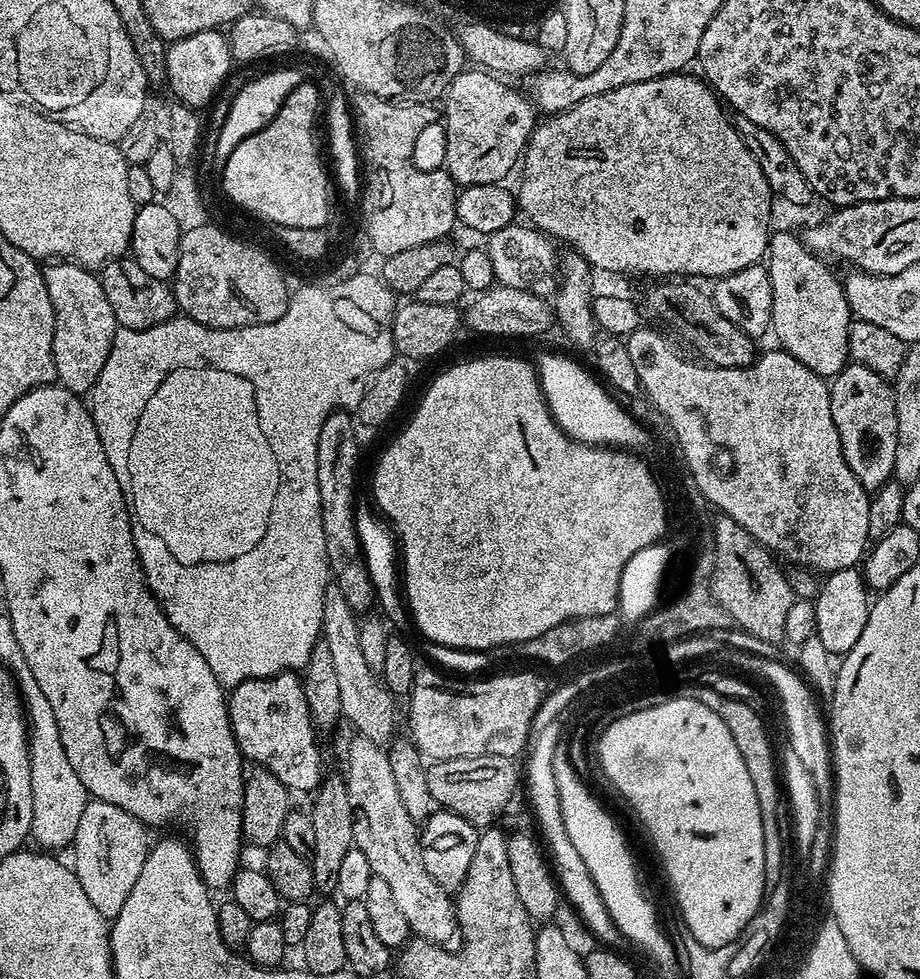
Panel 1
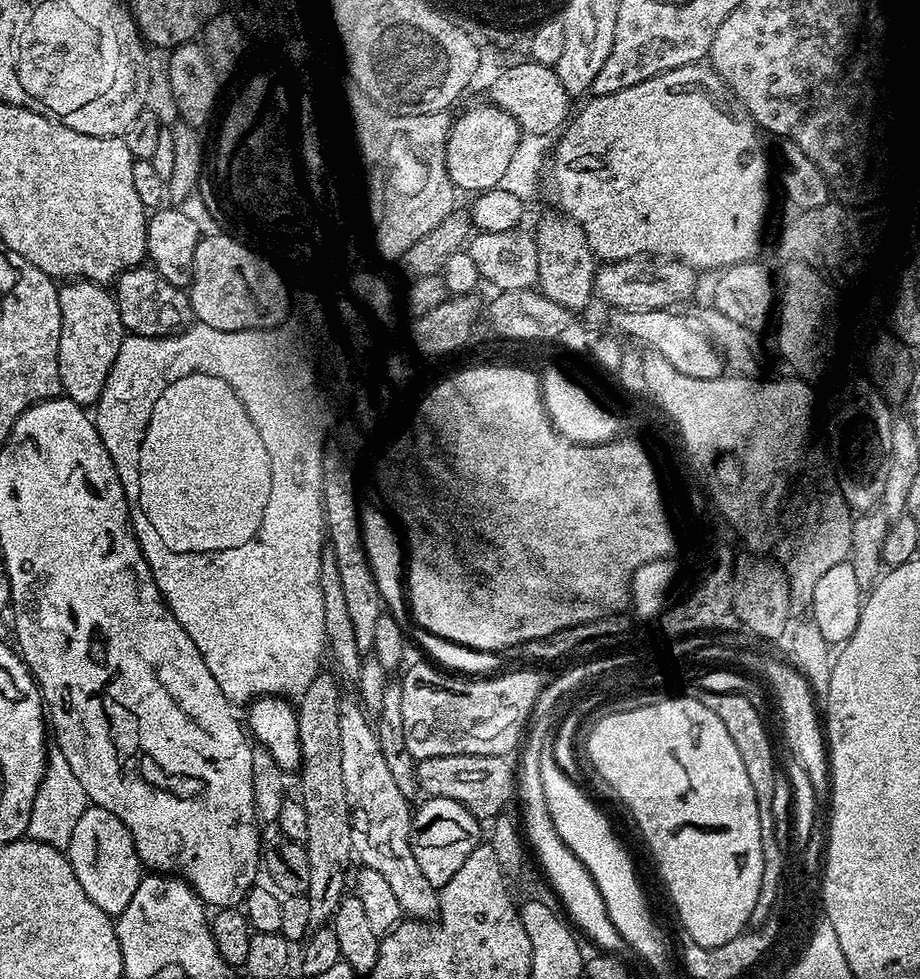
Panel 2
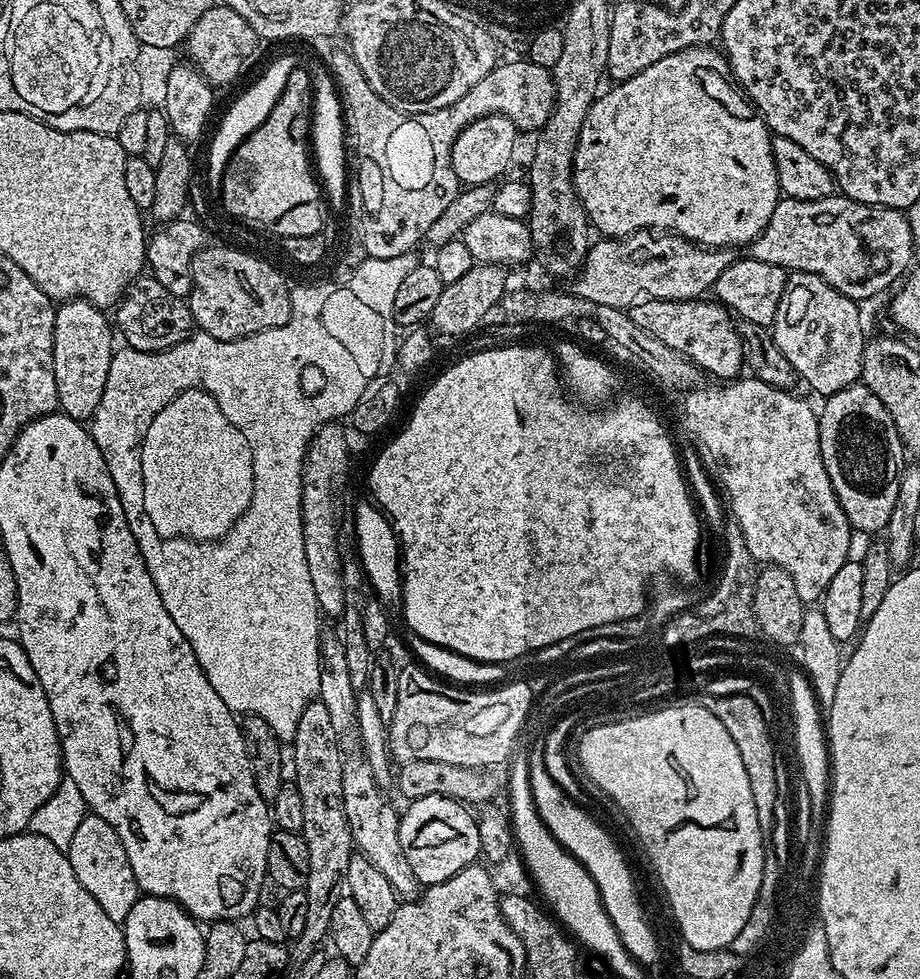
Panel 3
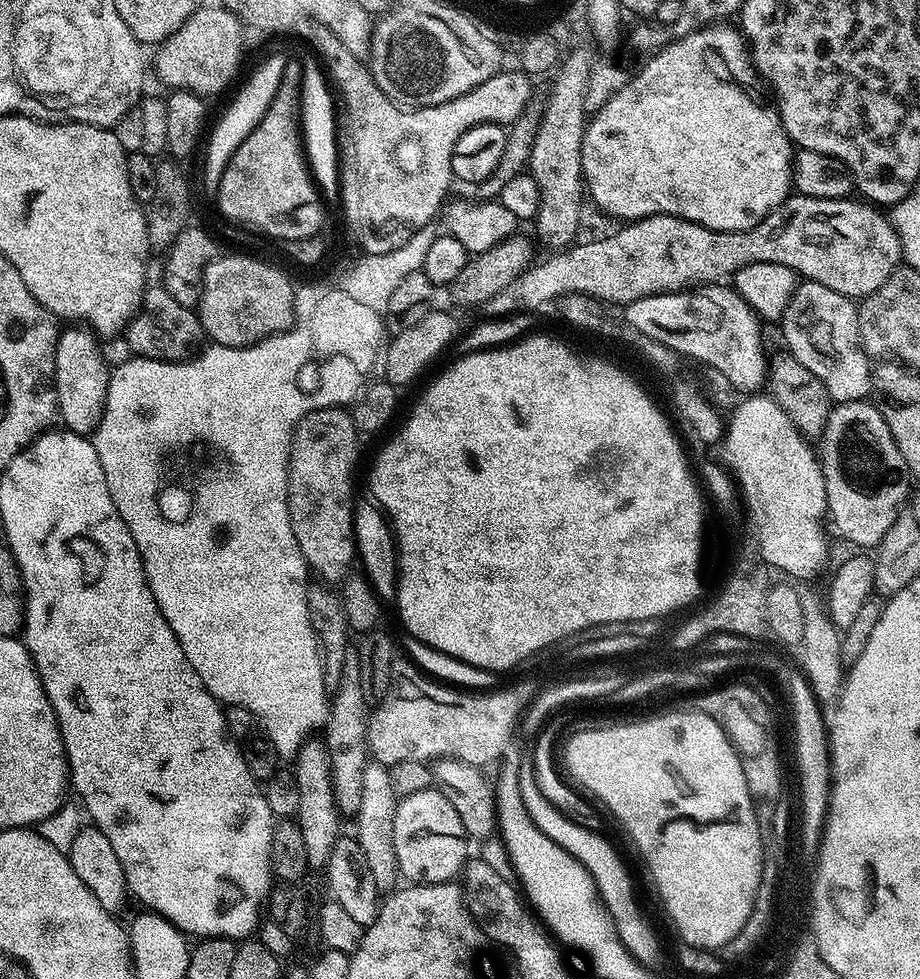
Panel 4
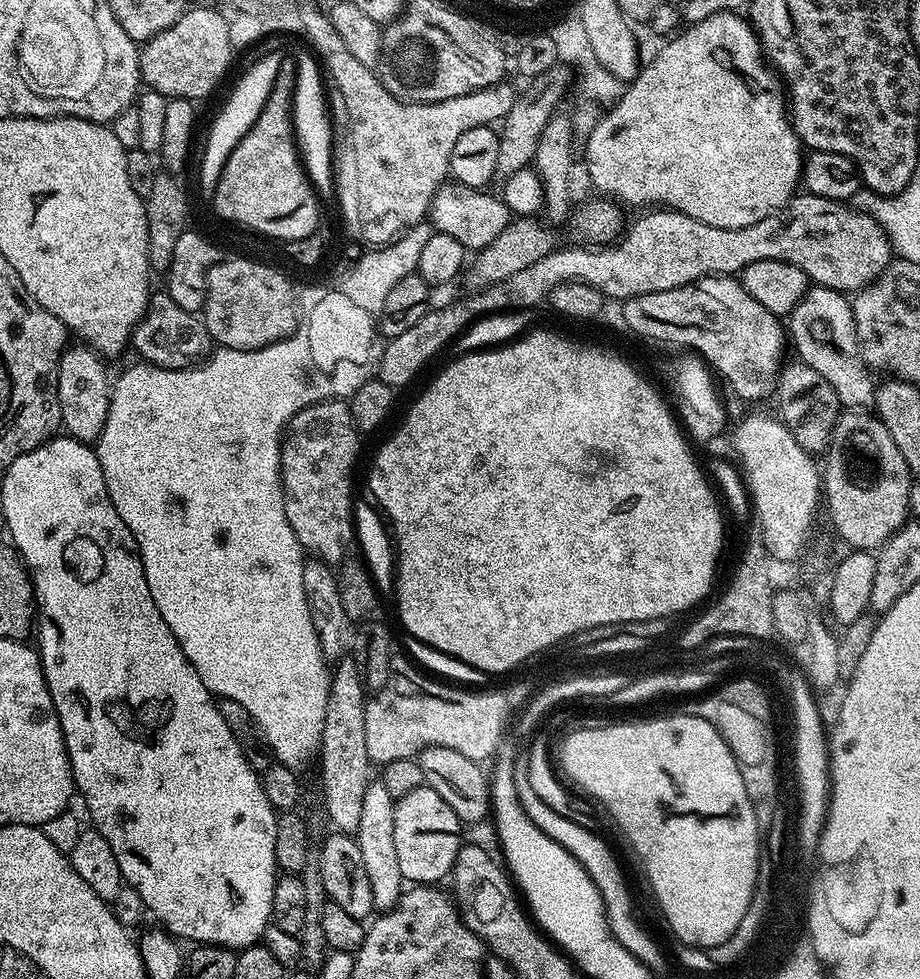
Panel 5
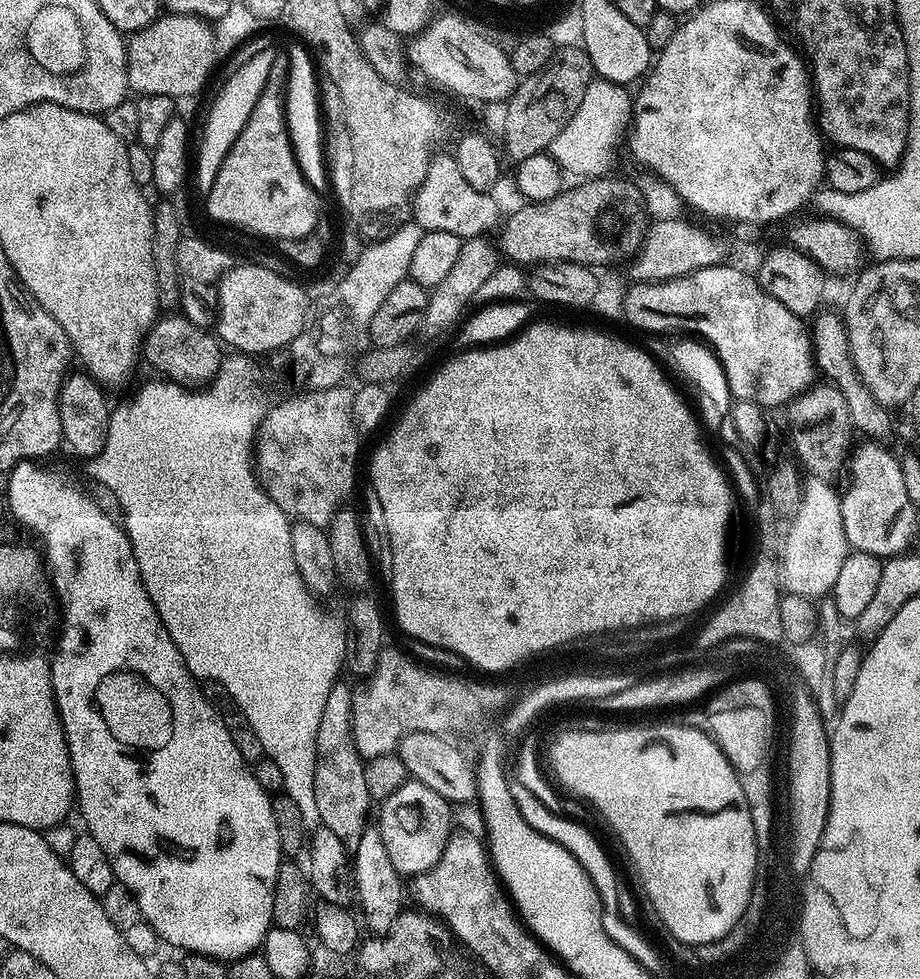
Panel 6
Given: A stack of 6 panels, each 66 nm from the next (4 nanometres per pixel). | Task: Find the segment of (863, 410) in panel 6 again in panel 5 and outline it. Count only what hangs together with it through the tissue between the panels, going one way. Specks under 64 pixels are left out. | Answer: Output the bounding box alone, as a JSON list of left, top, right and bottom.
[786,286,878,410]

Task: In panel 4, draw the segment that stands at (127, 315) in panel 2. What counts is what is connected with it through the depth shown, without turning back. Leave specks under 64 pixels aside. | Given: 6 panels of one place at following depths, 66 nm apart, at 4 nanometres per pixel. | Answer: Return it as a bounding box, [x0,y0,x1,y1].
[126,286,202,360]

